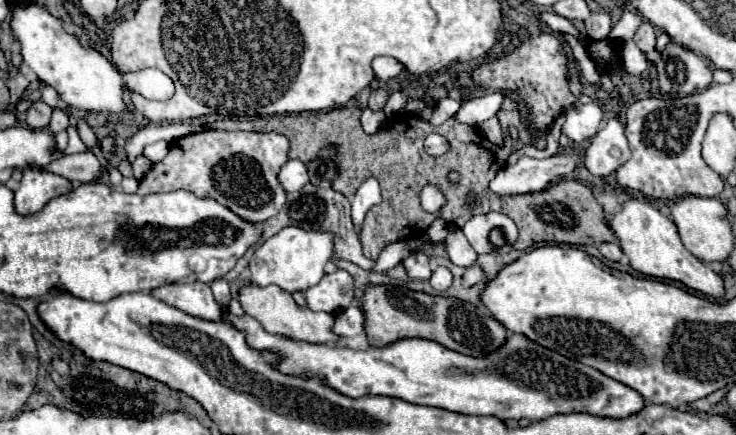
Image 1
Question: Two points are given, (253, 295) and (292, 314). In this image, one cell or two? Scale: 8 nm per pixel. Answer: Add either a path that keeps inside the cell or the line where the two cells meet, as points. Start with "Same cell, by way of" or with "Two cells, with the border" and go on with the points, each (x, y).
Same cell, by way of (260, 311)

